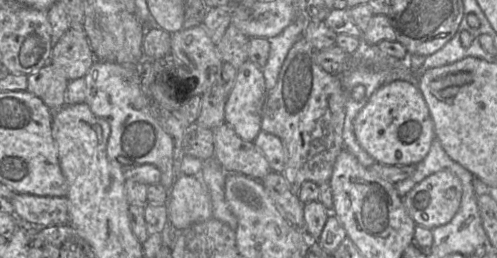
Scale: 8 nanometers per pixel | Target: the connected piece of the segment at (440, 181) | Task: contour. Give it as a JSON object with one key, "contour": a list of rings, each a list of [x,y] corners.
{"contour":[[[439,171],[416,184],[402,203],[417,226],[433,229],[449,223],[457,213],[462,185],[449,171]]]}

